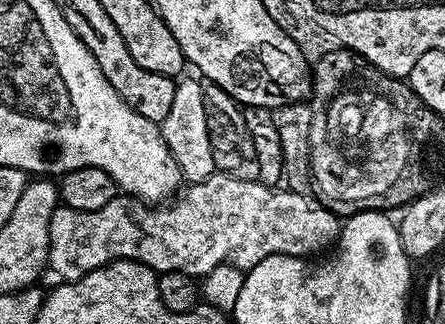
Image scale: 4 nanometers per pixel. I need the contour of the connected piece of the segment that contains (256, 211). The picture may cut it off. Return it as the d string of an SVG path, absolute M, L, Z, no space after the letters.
M215 171L204 183L187 184L177 199L153 207L129 195L113 197L104 203L104 207L100 207L100 211L59 207L55 209L50 224L48 265L62 281L75 281L88 275L88 271L96 271L96 267L104 267L109 261L121 260L139 261L157 274L180 271L189 277L202 279L226 262L240 270L249 271L256 263L260 263L260 259L268 259L268 255L273 253L310 259L329 250L337 242L340 232L339 215L316 200L294 194L285 187L271 187L259 180L236 179L227 173Z

